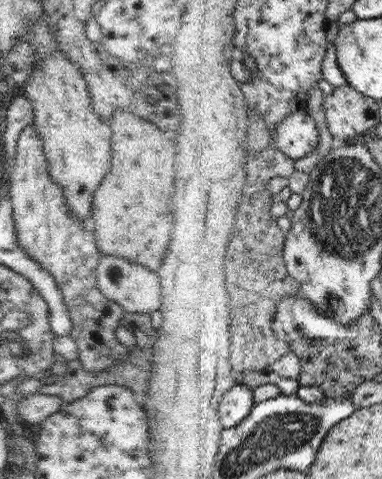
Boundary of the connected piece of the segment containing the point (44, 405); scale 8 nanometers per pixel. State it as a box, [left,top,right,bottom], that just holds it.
[16,391,64,426]

